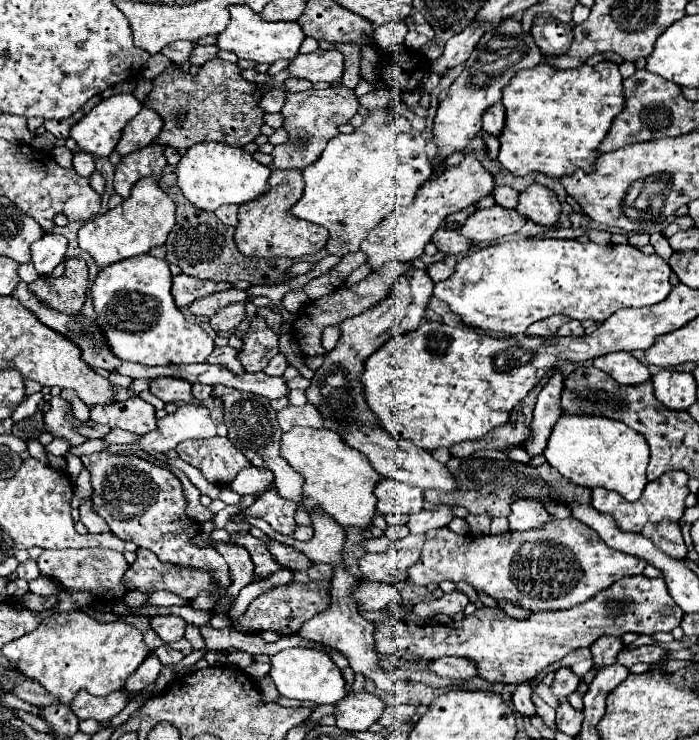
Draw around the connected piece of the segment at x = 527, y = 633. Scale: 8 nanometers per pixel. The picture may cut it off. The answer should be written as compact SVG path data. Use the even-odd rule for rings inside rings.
M643 574L627 576L611 584L607 590L595 594L595 598L567 608L567 610L545 610L545 612L531 612L525 620L515 620L501 612L499 608L487 608L475 610L471 616L465 616L459 622L437 622L437 620L425 620L413 614L413 602L405 598L397 598L391 606L387 606L389 616L383 620L375 620L375 650L383 656L399 656L409 660L437 660L443 656L457 656L467 658L477 666L477 674L487 682L501 682L501 684L523 684L533 680L541 670L545 670L549 664L559 662L563 656L577 648L587 648L591 642L595 642L601 636L623 636L627 632L635 634L655 634L655 632L671 632L671 624L679 624L679 618L683 612L671 596L667 594L667 586L663 578L647 578Z

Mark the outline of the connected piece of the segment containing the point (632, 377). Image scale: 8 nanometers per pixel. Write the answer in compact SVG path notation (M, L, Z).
M613 352L593 360L593 366L609 374L613 380L625 386L637 386L651 380L649 368L633 358L629 352Z

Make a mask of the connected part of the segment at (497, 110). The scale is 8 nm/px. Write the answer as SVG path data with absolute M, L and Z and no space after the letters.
M497 102L495 106L489 106L489 110L483 114L481 118L483 122L483 130L493 134L493 136L499 136L501 130L503 130L503 124L505 124L505 112L503 112L503 104Z

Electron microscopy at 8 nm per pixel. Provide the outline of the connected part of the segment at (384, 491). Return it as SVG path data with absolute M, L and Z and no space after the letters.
M381 478L373 490L381 514L417 514L423 510L421 490L391 478Z

